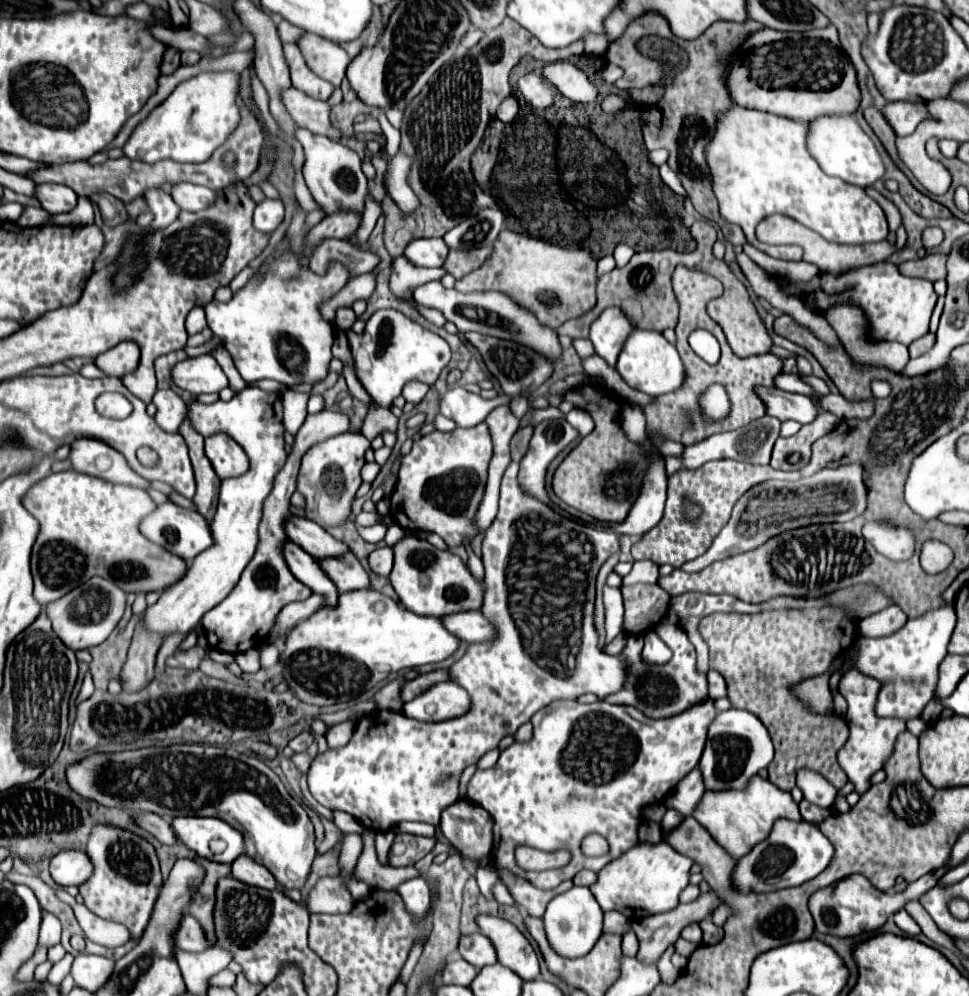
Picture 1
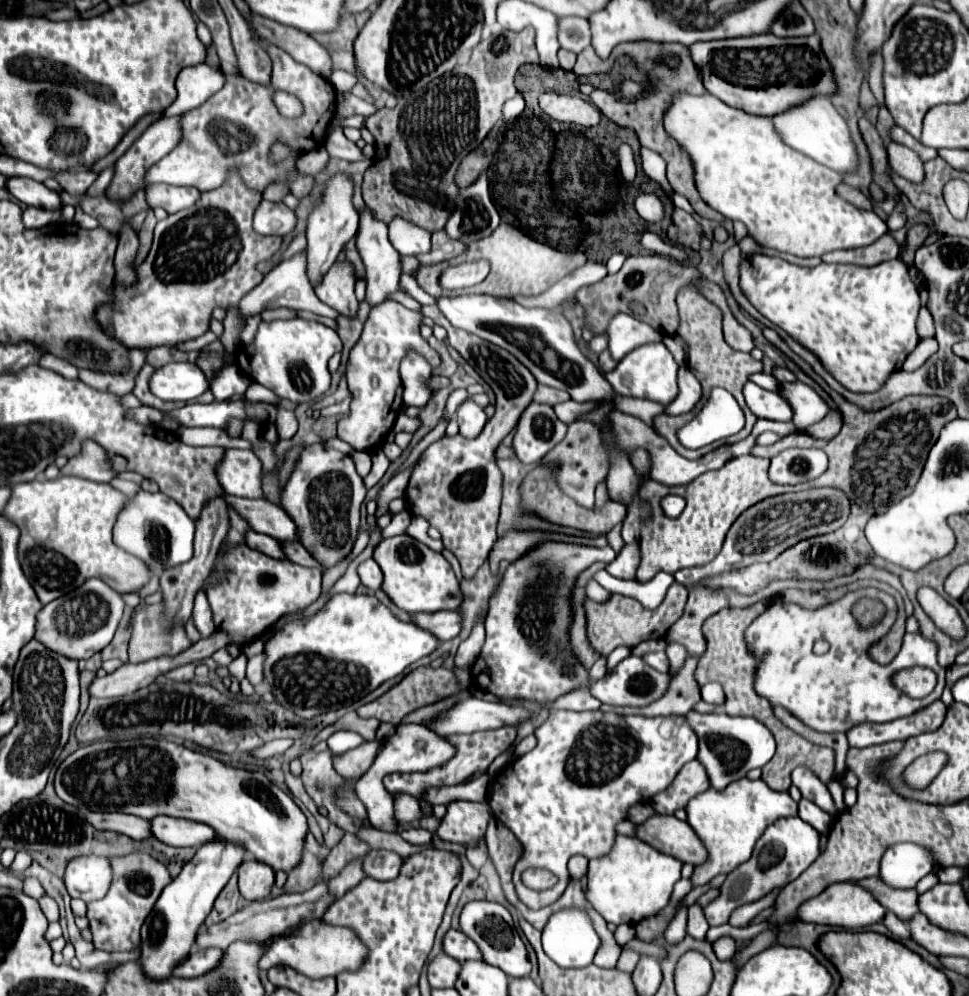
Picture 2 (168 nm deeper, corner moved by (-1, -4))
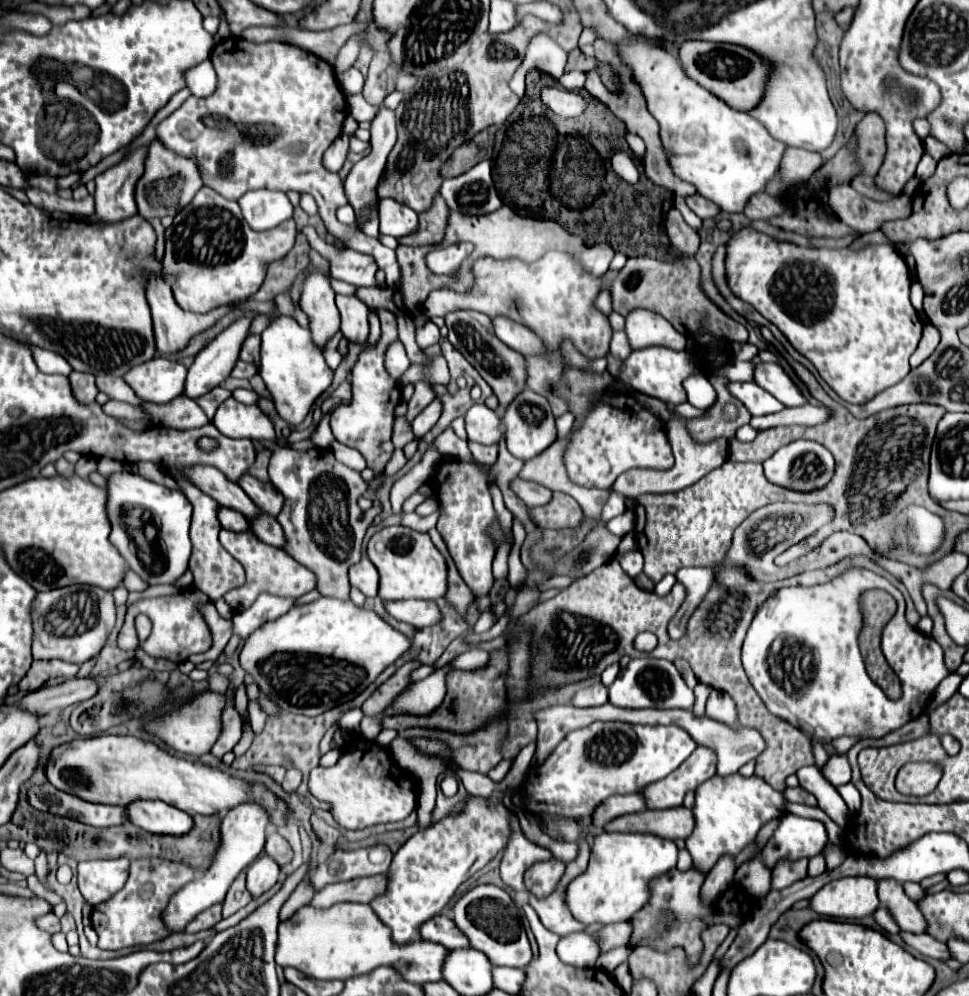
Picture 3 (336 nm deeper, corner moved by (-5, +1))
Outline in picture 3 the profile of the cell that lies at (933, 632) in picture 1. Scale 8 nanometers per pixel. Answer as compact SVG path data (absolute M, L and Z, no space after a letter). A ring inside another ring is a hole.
M850 567L822 585L778 589L758 609L746 633L742 663L752 687L772 715L802 729L810 737L836 739L862 735L866 739L880 739L926 713L926 701L932 701L932 693L950 673L942 659L942 647L906 621L897 621L897 616L905 612L896 612L896 621L888 621L882 629L880 645L888 665L900 677L904 693L898 701L892 701L870 681L858 649L858 633L864 627L860 597L868 589L884 589L896 601L904 601L902 593L888 579L862 567ZM806 649L810 649L812 657L810 685L808 667L800 661Z

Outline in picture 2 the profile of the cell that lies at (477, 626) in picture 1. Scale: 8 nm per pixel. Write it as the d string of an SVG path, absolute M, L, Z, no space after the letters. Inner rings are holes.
M434 612L434 614L416 614L412 618L418 626L434 632L440 642L452 640L462 630L462 614L458 612Z

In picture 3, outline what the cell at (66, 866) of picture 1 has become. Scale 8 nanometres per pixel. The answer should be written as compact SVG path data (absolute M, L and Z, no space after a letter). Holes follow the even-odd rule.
M128 859L80 861L78 887L90 905L98 905L124 887L128 873L130 873Z

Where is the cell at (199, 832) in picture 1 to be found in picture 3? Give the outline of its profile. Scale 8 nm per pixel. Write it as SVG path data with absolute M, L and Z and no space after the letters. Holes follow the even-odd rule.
M134 799L124 807L128 823L156 835L184 835L192 829L192 817L162 801Z

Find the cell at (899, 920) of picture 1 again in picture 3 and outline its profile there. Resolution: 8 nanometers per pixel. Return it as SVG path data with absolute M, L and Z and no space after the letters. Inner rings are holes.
M878 907L878 911L874 911L874 921L876 921L884 931L888 931L888 933L898 933L898 931L900 931L898 925L894 923L894 919L890 917L890 913L888 913L886 907Z

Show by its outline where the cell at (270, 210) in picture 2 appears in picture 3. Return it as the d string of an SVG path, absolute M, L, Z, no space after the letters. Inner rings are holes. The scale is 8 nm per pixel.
M256 189L238 199L242 217L254 231L266 231L292 217L292 205L286 193Z

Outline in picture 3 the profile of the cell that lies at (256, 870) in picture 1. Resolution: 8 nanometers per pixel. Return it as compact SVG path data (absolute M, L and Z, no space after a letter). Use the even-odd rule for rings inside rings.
M264 855L248 867L246 889L252 893L252 897L260 897L262 893L274 887L274 883L278 881L278 875L280 875L278 863L272 857Z

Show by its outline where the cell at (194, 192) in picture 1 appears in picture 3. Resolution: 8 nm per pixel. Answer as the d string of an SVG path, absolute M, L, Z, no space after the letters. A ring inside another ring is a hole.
M154 139L148 145L148 155L146 155L146 173L142 179L138 179L136 189L134 189L134 199L138 205L138 213L144 219L158 217L162 219L164 215L174 217L178 211L182 211L198 193L202 187L202 179L198 173L198 167L192 159L186 159L170 149L166 149L158 139Z

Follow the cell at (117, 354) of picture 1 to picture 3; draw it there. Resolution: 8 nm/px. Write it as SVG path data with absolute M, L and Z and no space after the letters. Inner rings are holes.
M72 371L68 375L68 379L70 379L70 387L74 387L74 397L78 397L80 403L92 403L94 401L94 397L98 395L98 389L94 385L94 375Z

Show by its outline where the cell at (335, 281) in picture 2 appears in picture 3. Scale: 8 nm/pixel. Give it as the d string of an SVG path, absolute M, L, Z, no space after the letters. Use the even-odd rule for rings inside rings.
M336 295L336 307L342 317L340 333L350 343L364 345L370 333L368 325L368 307L356 295Z

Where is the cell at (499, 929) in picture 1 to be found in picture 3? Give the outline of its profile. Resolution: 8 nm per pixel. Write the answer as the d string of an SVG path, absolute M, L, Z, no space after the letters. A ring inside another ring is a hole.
M476 885L464 893L454 905L454 923L470 939L470 947L482 951L492 965L524 969L532 961L530 943L520 919L520 911L510 895L496 885Z

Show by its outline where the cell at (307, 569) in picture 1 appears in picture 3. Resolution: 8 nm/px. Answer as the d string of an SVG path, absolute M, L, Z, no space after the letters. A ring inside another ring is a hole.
M218 507L218 521L222 523L224 529L230 529L230 531L250 529L248 519L240 511L230 511L228 507Z

